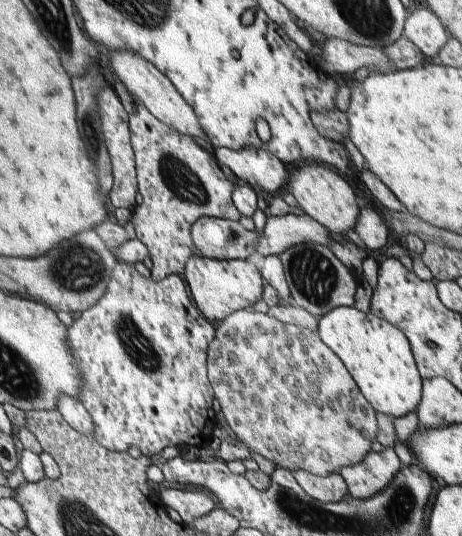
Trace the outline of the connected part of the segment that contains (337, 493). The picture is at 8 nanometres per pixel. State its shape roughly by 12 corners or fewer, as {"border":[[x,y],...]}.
{"border":[[304,469],[290,471],[305,492],[322,503],[349,494],[339,472],[326,477]]}

